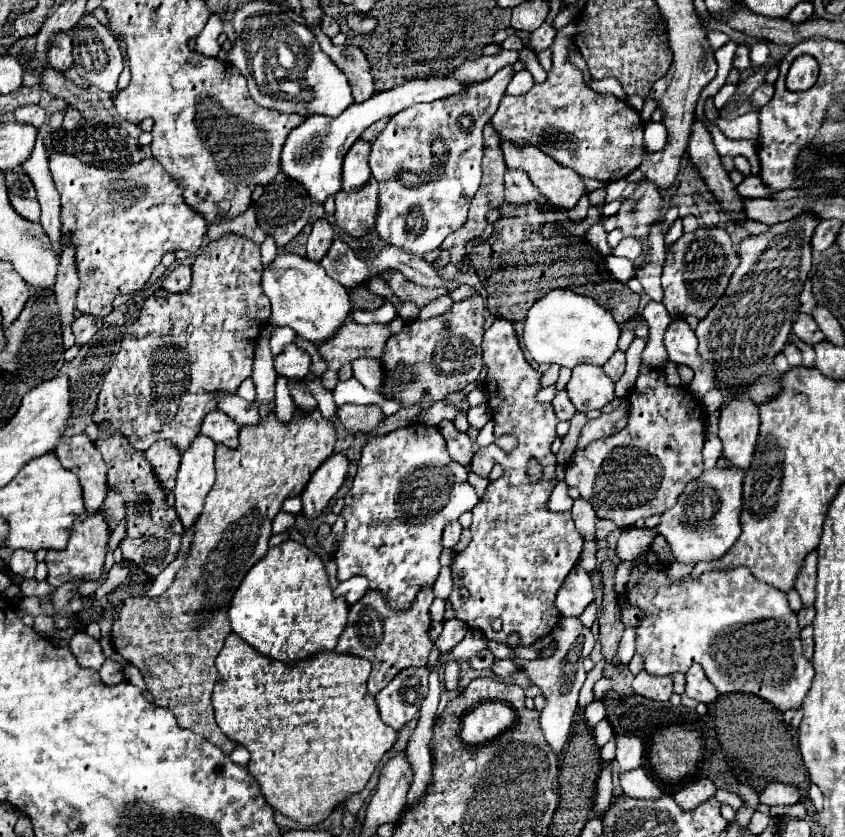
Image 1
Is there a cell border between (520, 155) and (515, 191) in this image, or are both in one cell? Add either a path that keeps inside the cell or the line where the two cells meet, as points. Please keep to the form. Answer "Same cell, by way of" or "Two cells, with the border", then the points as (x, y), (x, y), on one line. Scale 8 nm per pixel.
Two cells, with the border (507, 170), (520, 169), (528, 173), (533, 185), (545, 196), (550, 206)

